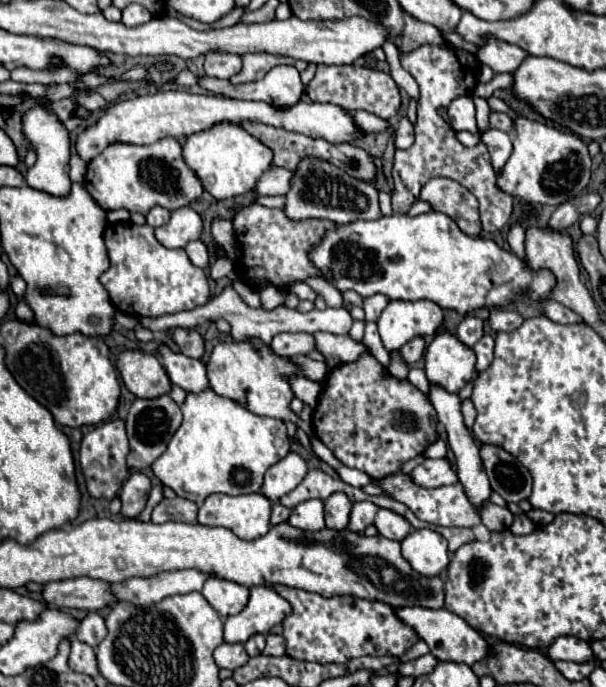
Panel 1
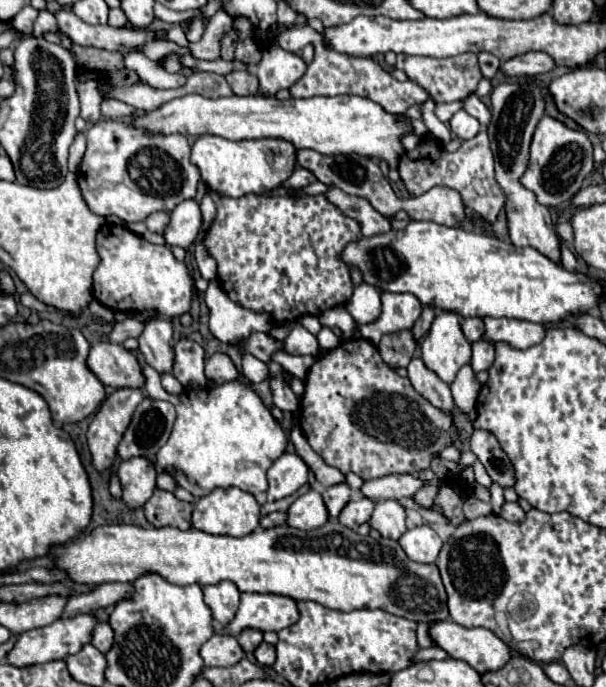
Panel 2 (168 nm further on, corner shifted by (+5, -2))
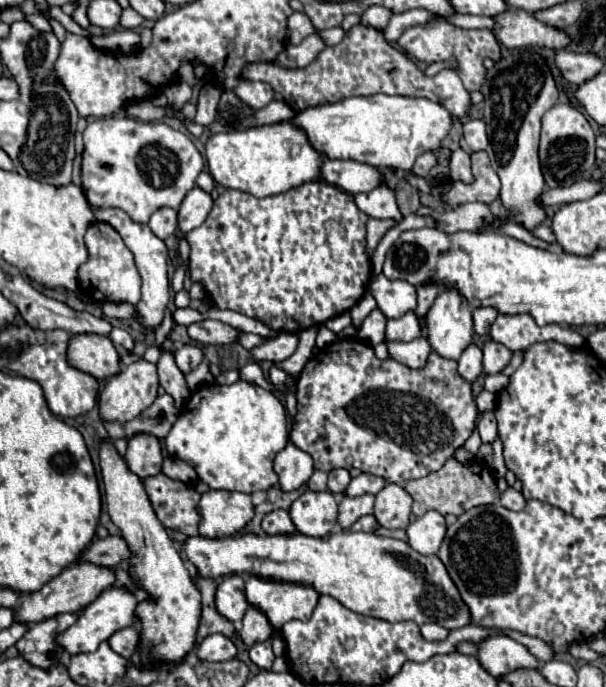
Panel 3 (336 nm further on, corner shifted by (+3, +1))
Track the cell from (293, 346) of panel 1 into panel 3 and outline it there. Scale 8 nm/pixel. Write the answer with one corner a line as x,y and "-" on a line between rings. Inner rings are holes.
201,321
201,323
193,323
187,327
189,337
199,341
199,343
207,343
207,345
227,345
227,343
237,343
239,339
239,329
221,323
221,321

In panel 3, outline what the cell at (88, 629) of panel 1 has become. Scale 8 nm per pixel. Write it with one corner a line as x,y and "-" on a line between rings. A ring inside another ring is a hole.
123,627
123,629
115,631
107,639
107,643
115,653
129,659
133,655
133,651
137,651
137,631
133,627

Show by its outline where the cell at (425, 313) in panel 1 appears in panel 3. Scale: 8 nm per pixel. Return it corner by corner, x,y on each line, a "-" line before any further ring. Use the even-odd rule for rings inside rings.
379,275
375,281
371,281
371,293
387,319
397,319
407,311
415,311
417,291
411,283
401,283
399,279
389,281
385,275

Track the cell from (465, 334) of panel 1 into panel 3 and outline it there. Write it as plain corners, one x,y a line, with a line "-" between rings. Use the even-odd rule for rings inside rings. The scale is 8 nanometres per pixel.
479,307
473,309
473,325
475,325
475,333
477,335
487,335
489,327
493,323
493,319
497,317
497,311
493,311
491,307

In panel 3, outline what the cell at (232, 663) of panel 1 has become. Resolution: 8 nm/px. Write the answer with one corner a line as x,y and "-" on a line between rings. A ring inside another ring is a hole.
219,633
205,637
197,649
197,657
203,661
229,661
237,655
235,643

